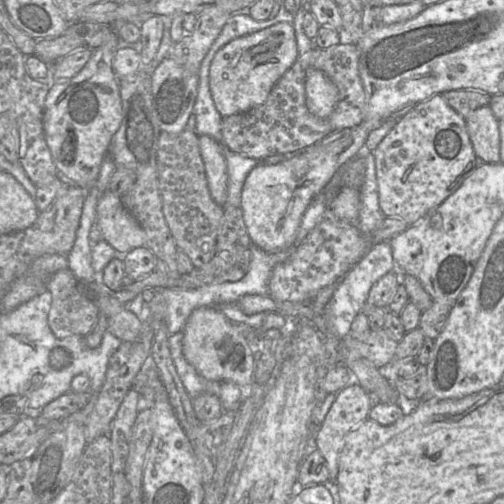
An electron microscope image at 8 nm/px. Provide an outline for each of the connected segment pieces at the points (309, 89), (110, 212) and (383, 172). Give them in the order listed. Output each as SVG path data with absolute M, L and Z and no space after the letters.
M309 68L305 77L305 102L308 110L319 118L327 118L338 101L338 90L322 71Z
M106 190L97 205L97 222L102 239L117 252L146 245L146 234L133 215L124 207L121 197Z
M434 95L414 105L395 123L372 154L382 213L385 217L400 218L409 226L417 224L429 211L444 202L478 166L465 118L449 106L442 95Z

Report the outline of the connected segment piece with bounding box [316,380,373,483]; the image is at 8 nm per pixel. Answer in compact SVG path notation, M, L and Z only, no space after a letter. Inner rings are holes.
M354 380L336 393L336 399L316 434L316 447L326 461L329 471L329 481L334 481L336 483L339 453L345 436L352 429L369 418L372 405L373 399L371 396Z

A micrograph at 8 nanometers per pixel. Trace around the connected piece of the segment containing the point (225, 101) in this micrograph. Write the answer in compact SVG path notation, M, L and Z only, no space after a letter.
M279 22L268 28L235 38L224 45L215 54L209 72L210 93L220 115L227 117L263 105L271 89L293 65L298 55L293 24L288 22Z

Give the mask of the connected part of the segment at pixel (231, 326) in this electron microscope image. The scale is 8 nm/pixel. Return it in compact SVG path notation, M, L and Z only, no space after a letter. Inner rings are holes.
M215 307L194 309L182 330L183 355L208 380L231 381L239 386L251 386L254 356L237 324L239 323L231 322Z

